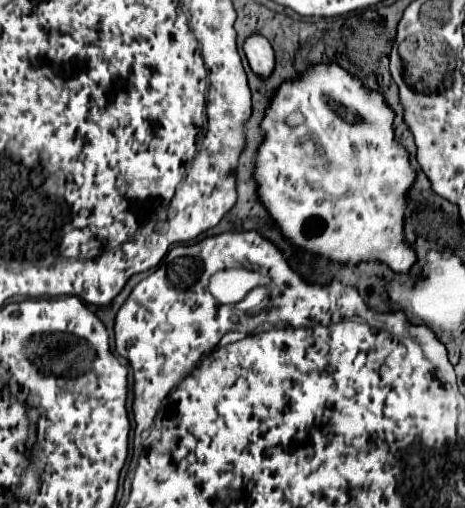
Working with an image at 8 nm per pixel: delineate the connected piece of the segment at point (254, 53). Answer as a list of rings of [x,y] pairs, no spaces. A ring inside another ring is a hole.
[[[253,34],[245,40],[243,44],[243,50],[245,50],[245,56],[247,56],[247,62],[251,66],[251,70],[261,76],[261,78],[269,78],[275,70],[275,52],[273,52],[273,46],[269,44],[267,38],[259,36],[259,34]]]

